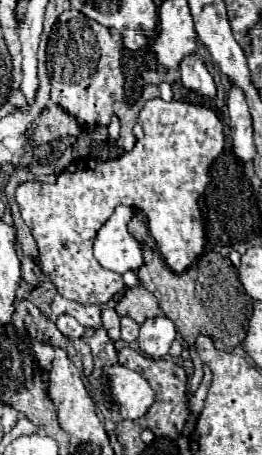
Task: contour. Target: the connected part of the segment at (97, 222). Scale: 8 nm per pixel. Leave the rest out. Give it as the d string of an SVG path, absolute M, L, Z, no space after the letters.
M150 99L142 107L138 123L144 127L144 137L132 151L112 161L78 159L58 175L54 185L28 181L16 189L22 219L38 243L40 269L66 299L106 305L124 289L122 275L104 269L92 255L92 239L118 205L146 213L158 253L172 271L182 273L204 249L198 199L208 185L210 165L224 149L220 117L204 105Z

